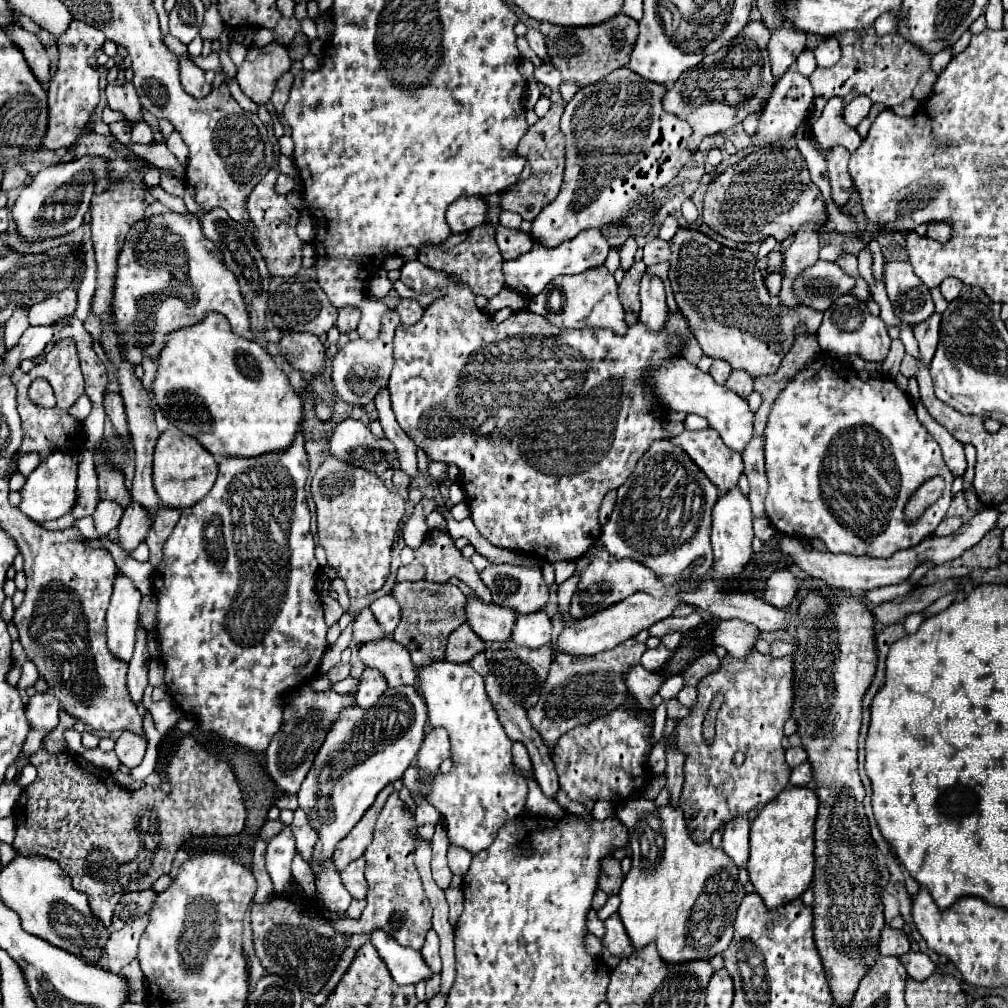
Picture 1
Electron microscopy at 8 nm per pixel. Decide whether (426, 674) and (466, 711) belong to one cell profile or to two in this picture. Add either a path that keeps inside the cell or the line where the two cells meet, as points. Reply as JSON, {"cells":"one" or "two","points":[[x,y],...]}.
{"cells":"one","points":[[448,689]]}

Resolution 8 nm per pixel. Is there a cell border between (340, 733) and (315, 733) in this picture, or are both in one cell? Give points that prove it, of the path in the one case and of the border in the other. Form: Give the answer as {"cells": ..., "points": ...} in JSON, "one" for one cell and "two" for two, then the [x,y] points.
{"cells":"two","points":[[301,786],[309,770],[313,767],[314,759],[317,757],[322,743],[325,743],[330,727],[341,717],[344,709],[354,705]]}

